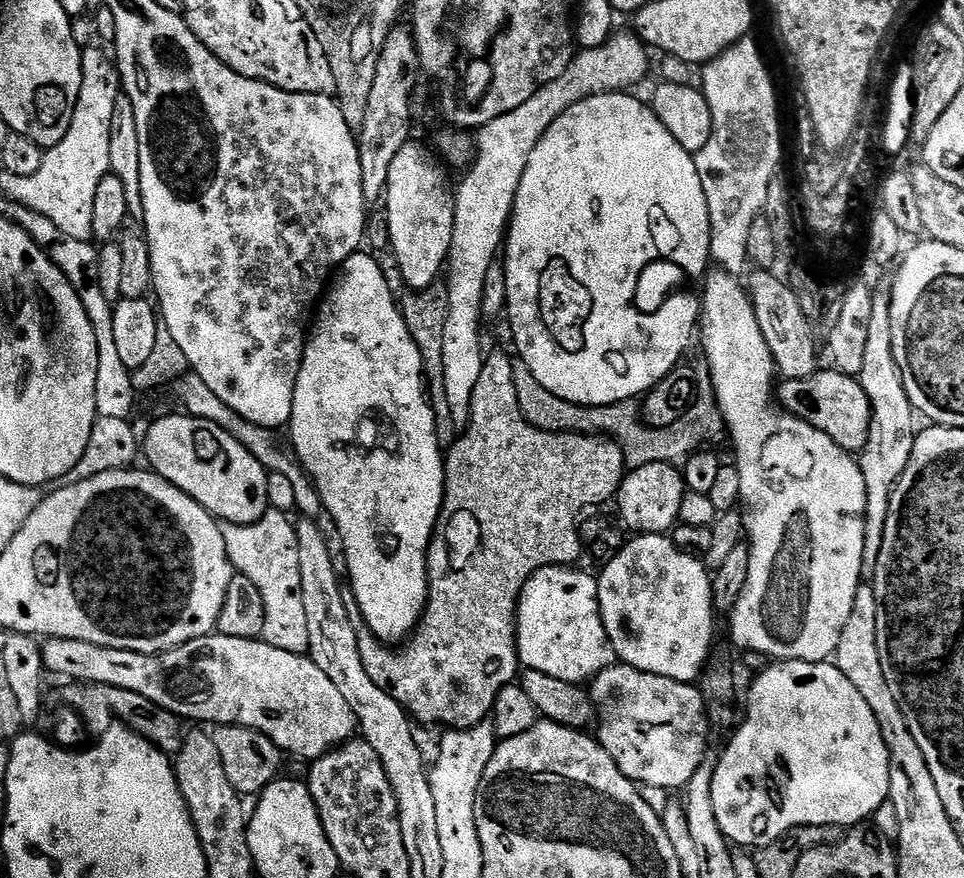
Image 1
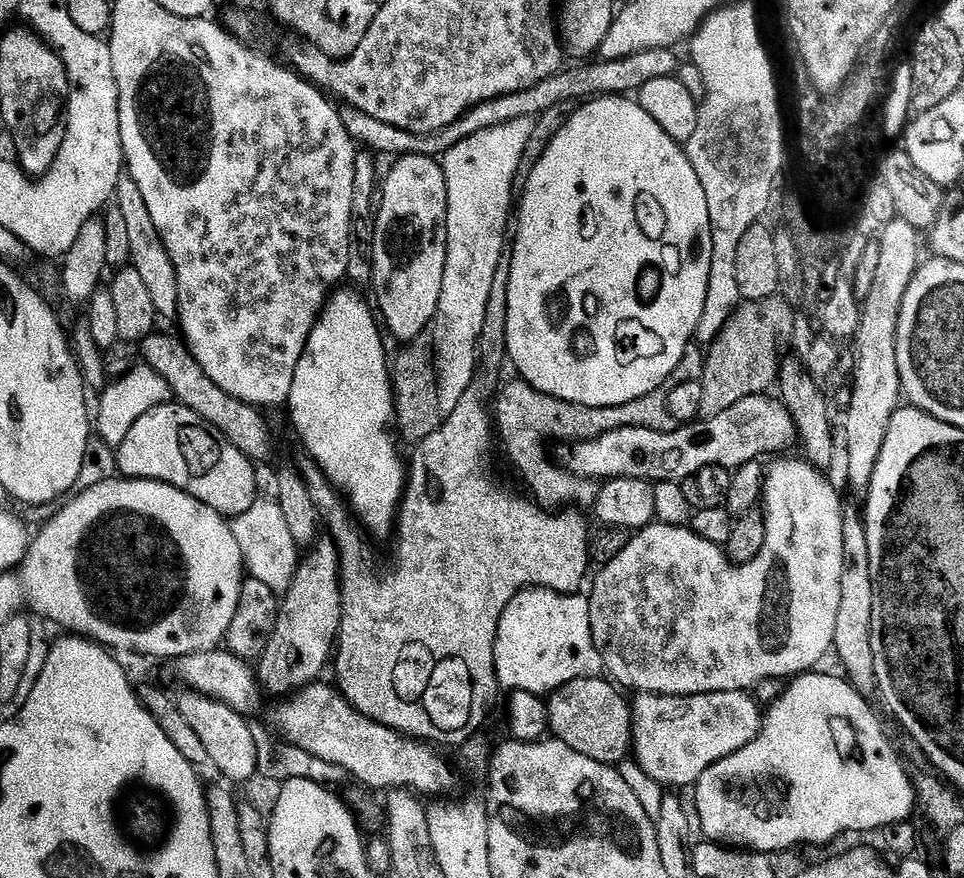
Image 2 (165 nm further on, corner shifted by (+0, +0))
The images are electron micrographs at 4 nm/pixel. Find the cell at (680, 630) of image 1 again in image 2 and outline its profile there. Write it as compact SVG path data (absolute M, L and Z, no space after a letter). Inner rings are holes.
M780 458L776 465L771 469L767 469L764 478L764 494L762 497L762 511L764 513L764 521L766 522L766 546L762 546L762 550L758 554L758 558L754 558L745 564L734 564L728 559L728 553L724 550L704 550L708 552L688 552L688 540L690 541L690 532L687 527L679 528L678 526L670 526L653 522L647 528L639 529L629 539L626 550L622 550L622 554L618 554L618 558L614 558L614 562L603 565L599 569L600 572L591 581L592 596L587 597L588 605L590 606L590 626L592 627L592 637L596 645L600 647L600 656L604 660L604 672L621 689L629 690L628 688L636 688L637 693L652 692L655 696L697 696L698 694L706 694L707 692L748 692L755 689L756 685L760 684L766 678L774 678L775 676L783 678L795 678L805 672L811 672L817 667L816 664L824 655L831 653L834 648L834 634L838 626L838 608L842 606L842 576L844 574L844 510L846 507L845 501L840 501L840 496L836 493L836 488L827 480L825 473L821 469L808 463L807 459L799 458L800 460L784 460L788 458Z

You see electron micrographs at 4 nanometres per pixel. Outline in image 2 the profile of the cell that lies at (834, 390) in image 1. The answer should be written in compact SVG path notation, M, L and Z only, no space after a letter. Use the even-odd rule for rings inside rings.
M765 394L744 398L717 417L700 418L669 432L645 428L612 430L596 440L573 443L563 463L573 476L586 480L607 482L629 476L662 484L691 480L706 466L735 470L754 464L761 459L759 456L768 456L771 452L787 453L784 451L798 440L796 422L790 410L783 400L771 400L770 397Z

